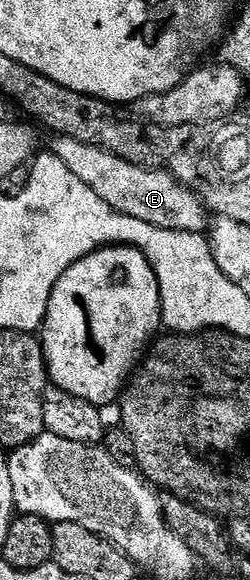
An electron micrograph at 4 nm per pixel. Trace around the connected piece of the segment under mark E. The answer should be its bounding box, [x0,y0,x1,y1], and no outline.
[51,136,207,232]

